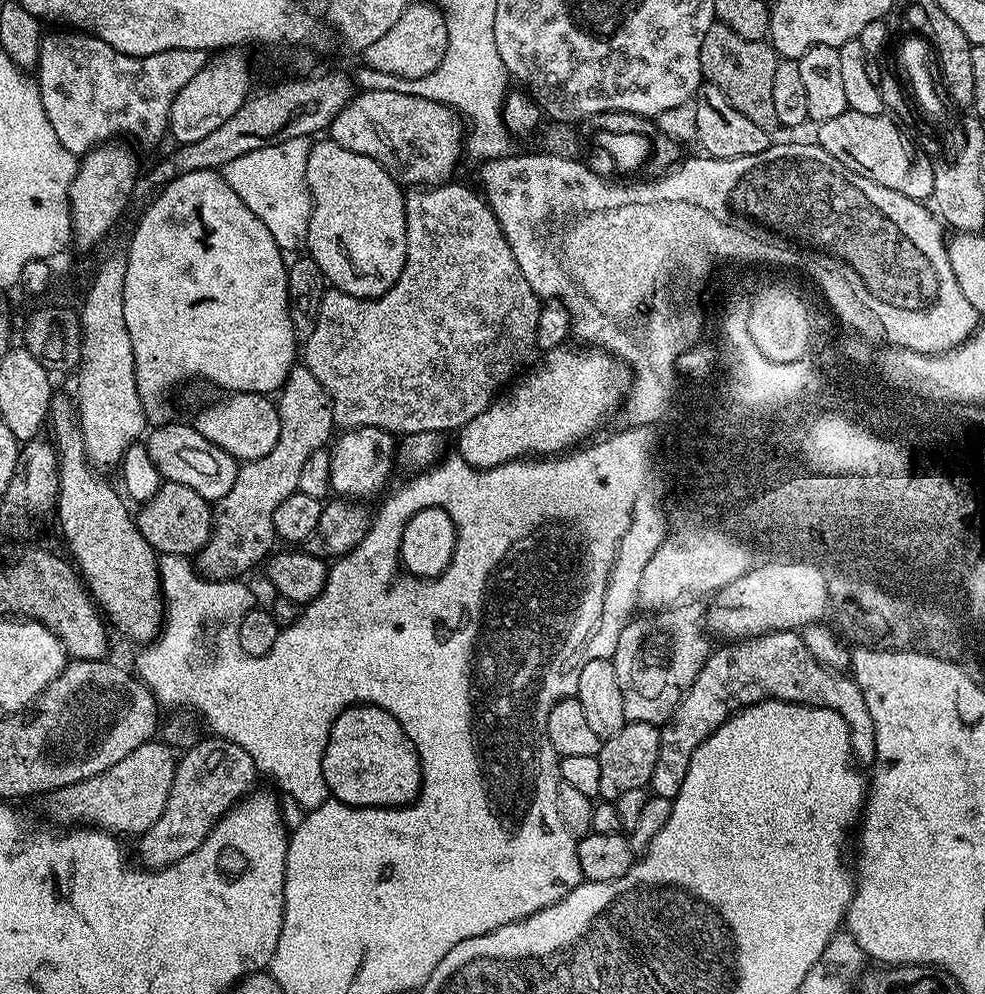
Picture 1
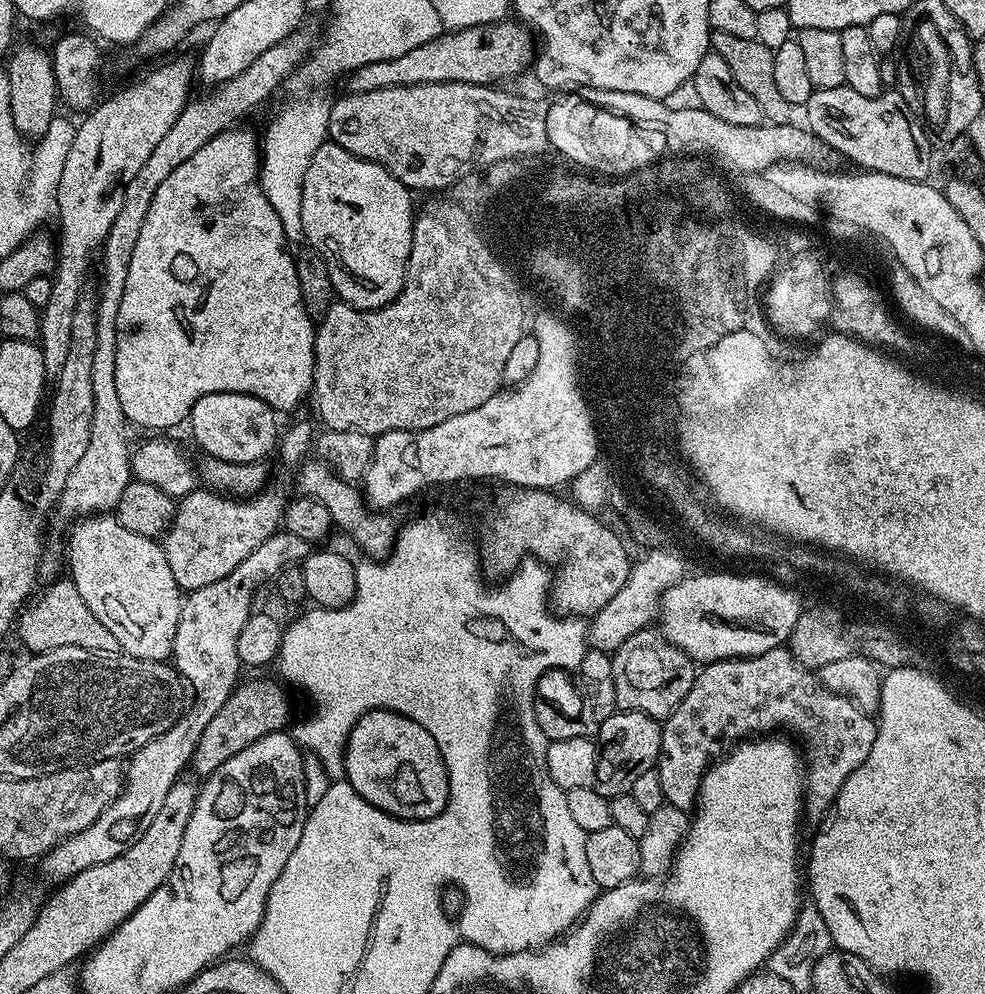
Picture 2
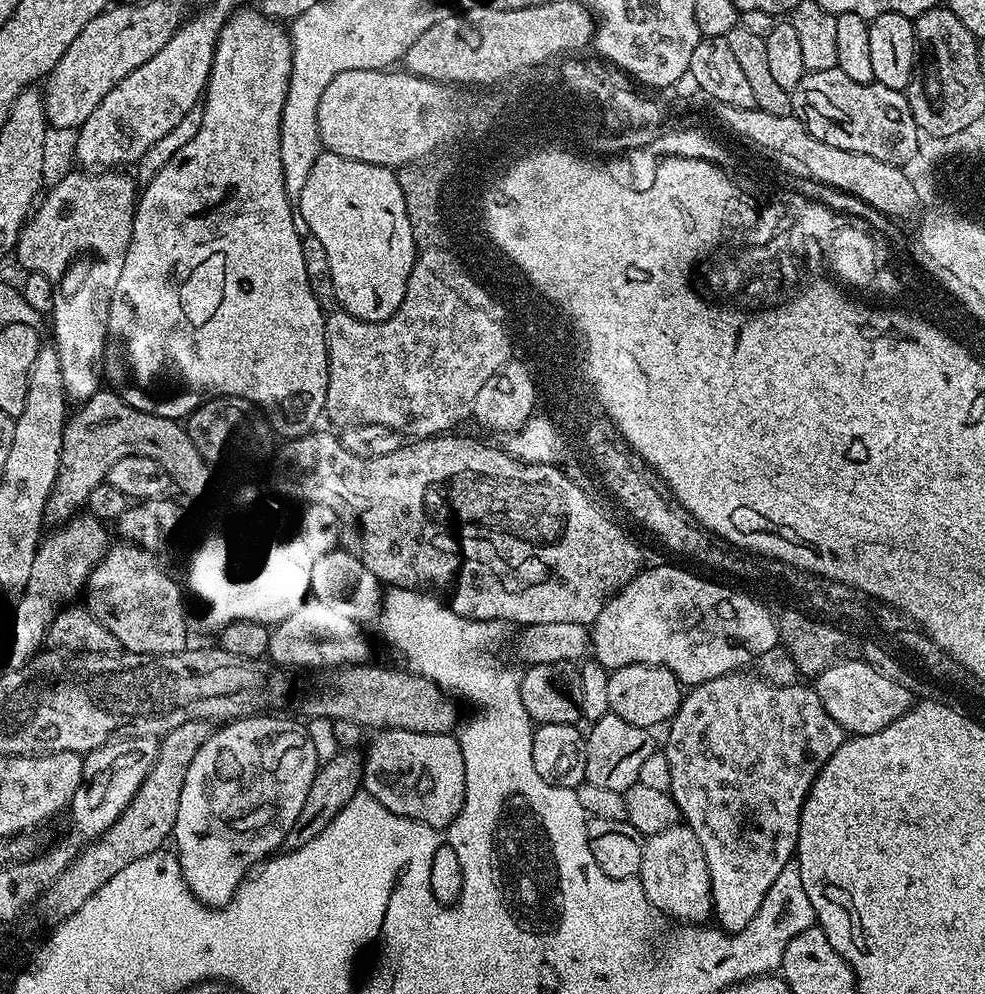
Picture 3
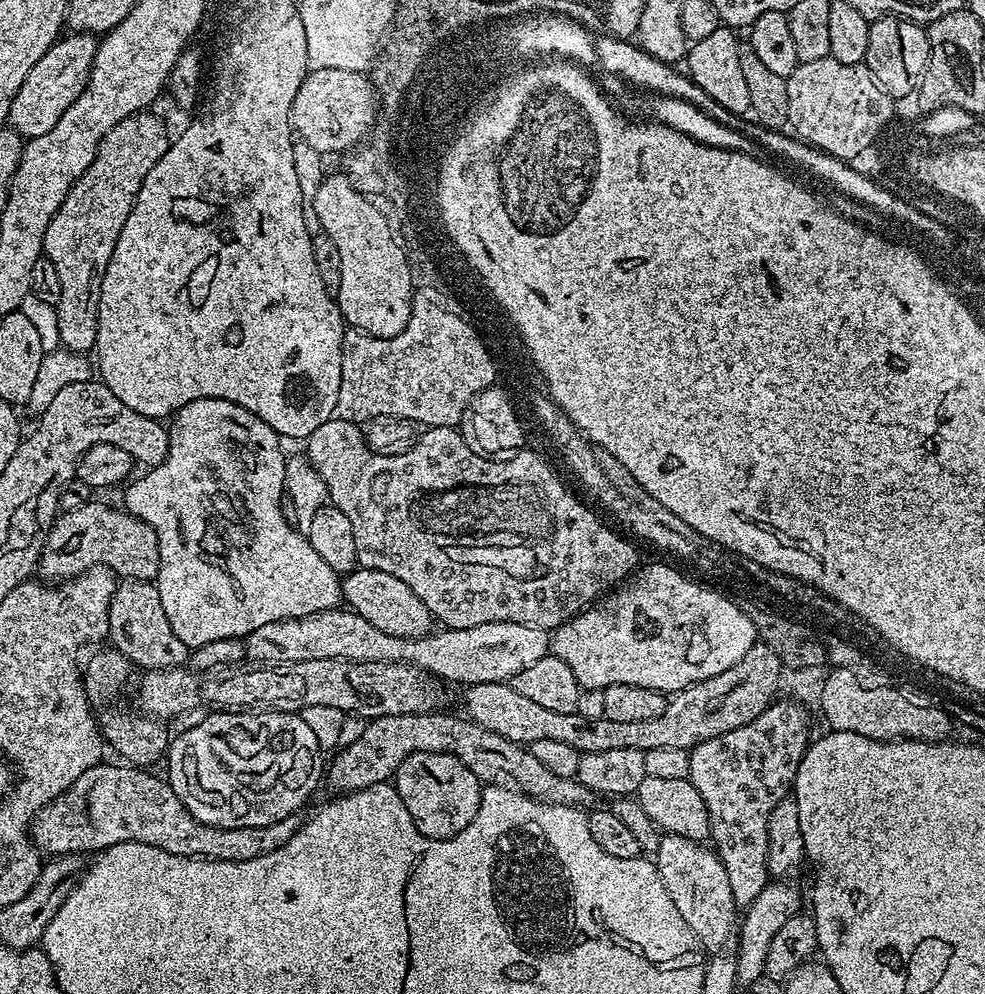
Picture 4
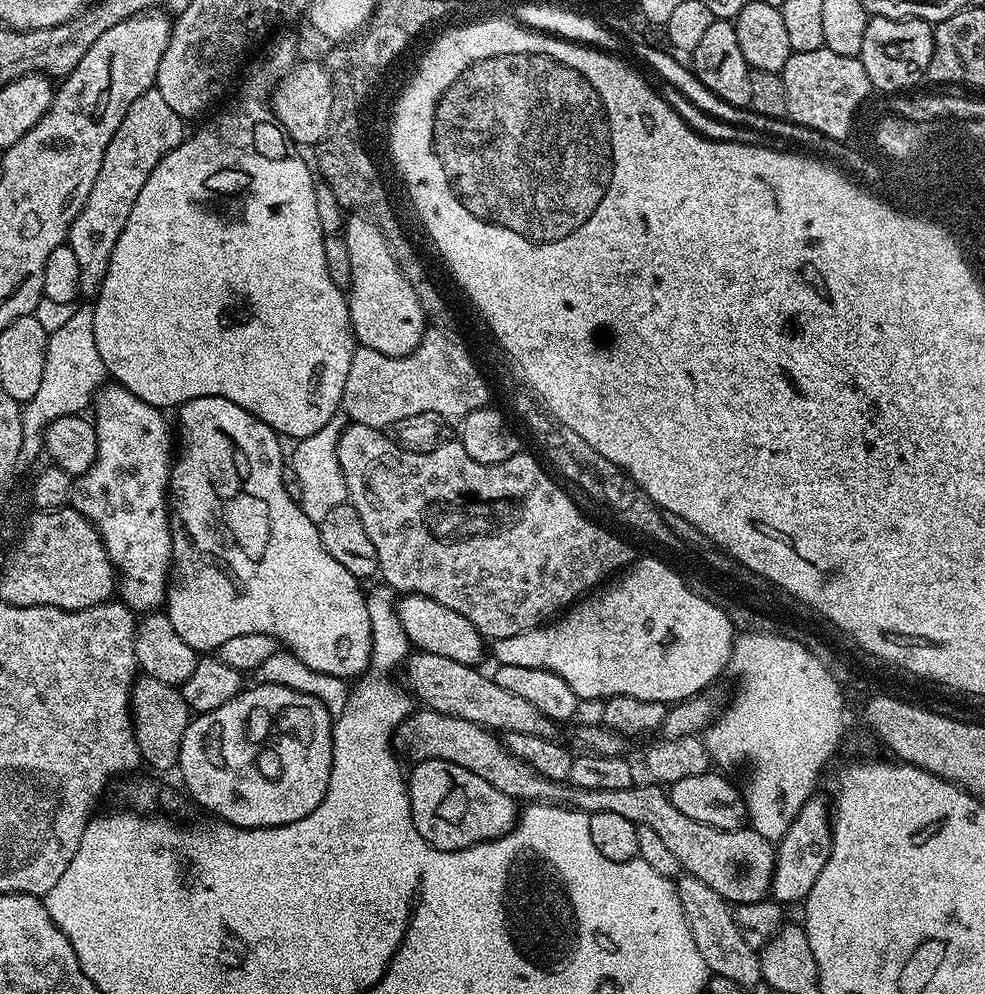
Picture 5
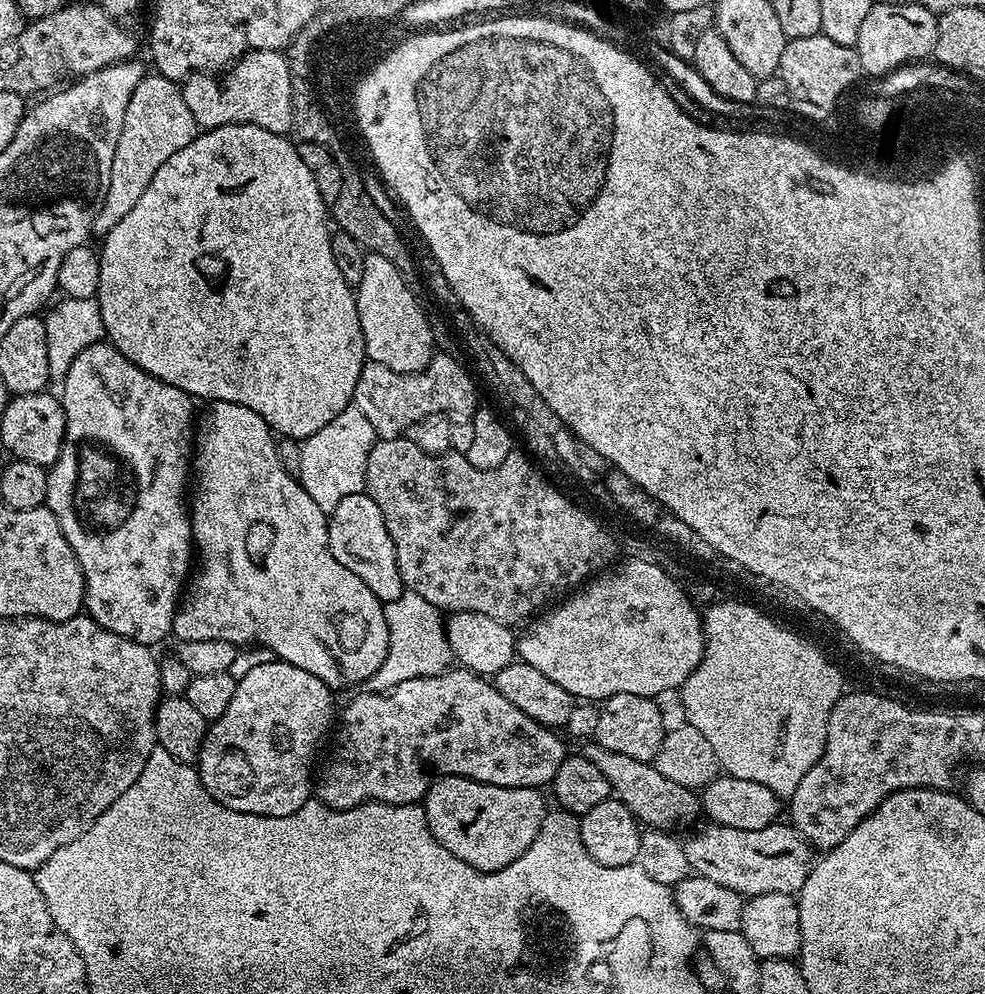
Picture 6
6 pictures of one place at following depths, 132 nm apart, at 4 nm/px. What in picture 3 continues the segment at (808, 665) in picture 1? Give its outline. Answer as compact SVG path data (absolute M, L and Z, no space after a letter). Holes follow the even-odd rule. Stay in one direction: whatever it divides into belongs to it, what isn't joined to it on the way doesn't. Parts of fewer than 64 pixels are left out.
M737 670L729 672L727 676L719 676L713 680L707 680L701 684L689 687L683 693L680 708L676 715L672 717L667 725L668 741L662 744L662 751L666 762L670 762L670 786L668 792L671 793L677 808L680 811L683 823L688 825L690 830L694 830L694 838L702 842L702 854L706 854L706 866L710 870L712 879L712 911L714 920L721 924L725 933L731 934L746 930L758 914L762 906L762 898L766 898L766 890L774 886L774 878L782 874L786 865L793 863L796 854L796 843L798 842L798 826L802 818L802 806L810 794L812 784L818 778L818 774L826 762L836 750L843 746L846 733L830 714L826 714L826 706L822 706L822 698L818 698L815 687L804 685L804 682L794 684L770 684L759 675L743 676L743 671Z

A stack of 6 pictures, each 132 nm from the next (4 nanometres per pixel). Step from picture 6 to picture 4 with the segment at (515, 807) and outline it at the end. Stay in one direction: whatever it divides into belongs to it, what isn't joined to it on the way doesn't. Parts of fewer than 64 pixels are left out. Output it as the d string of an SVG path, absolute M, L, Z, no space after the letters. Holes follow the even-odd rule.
M415 752L398 766L394 777L394 786L406 806L410 810L410 818L414 826L423 836L432 840L449 840L457 836L470 822L480 809L480 794L482 785L480 779L458 758L443 752L430 754L429 752Z

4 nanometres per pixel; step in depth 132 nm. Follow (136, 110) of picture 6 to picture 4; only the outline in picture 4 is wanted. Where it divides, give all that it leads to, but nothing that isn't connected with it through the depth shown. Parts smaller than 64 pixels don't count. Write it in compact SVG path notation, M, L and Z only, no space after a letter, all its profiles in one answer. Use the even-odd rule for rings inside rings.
M152 110L135 112L133 116L122 118L122 122L118 122L118 126L114 126L114 130L110 130L110 134L106 134L104 141L98 146L94 162L90 162L86 174L82 174L82 178L78 178L78 182L74 182L74 186L66 194L66 202L62 202L62 206L58 206L58 214L54 214L50 226L46 226L44 256L50 262L54 262L54 270L58 270L58 282L62 282L62 294L60 295L60 303L58 305L61 322L60 342L63 347L70 349L72 352L88 354L96 347L96 339L98 338L98 322L96 319L100 313L99 306L100 295L102 294L102 278L106 274L106 266L110 266L110 254L114 254L114 246L118 246L118 234L122 234L122 226L126 226L126 218L130 218L130 210L138 198L138 190L142 190L142 182L146 182L146 174L150 174L150 170L154 170L158 158L162 158L162 154L166 154L166 150L168 149L170 143L168 128L164 125L163 118L155 116L154 113L155 111Z

